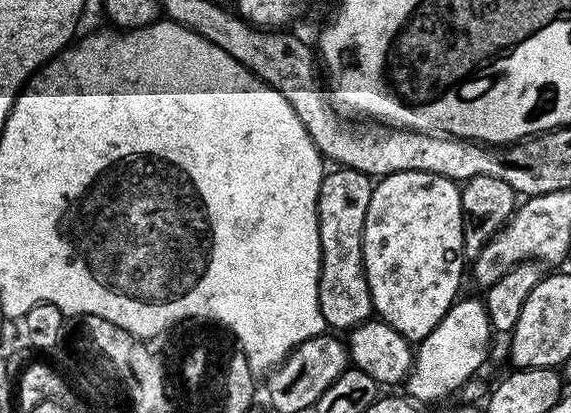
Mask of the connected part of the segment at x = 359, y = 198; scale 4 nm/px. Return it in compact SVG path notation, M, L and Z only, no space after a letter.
M339 166L331 171L324 175L319 191L321 270L317 298L324 325L328 329L350 330L358 328L373 316L369 282L363 265L365 210L369 210L373 180L372 177L352 168Z

